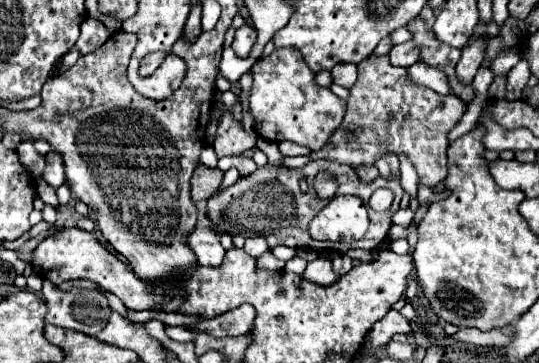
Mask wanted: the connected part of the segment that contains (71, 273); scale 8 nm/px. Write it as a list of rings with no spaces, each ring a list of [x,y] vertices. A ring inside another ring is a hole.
[[[78,227],[60,229],[56,235],[44,239],[32,253],[32,267],[36,267],[36,271],[42,277],[50,279],[54,285],[60,285],[60,283],[72,281],[72,279],[88,279],[88,281],[104,287],[106,291],[114,293],[132,311],[152,309],[152,305],[160,305],[160,297],[164,295],[164,289],[152,289],[150,285],[144,285],[144,281],[140,281],[140,277],[136,277],[132,267],[126,265],[124,261],[120,261],[118,257],[114,257],[96,239],[94,233],[82,231]]]

